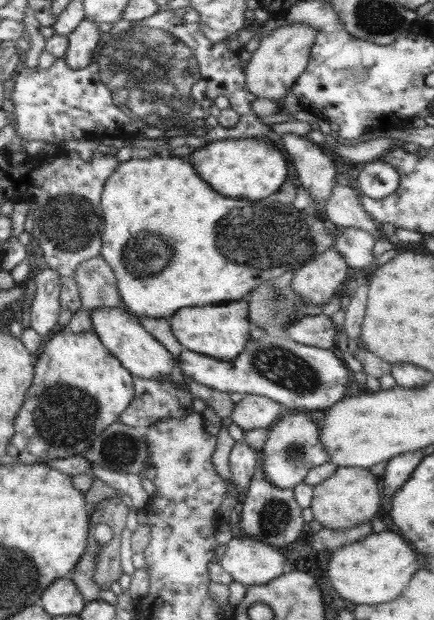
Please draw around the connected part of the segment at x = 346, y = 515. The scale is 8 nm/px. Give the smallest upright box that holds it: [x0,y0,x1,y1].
[311,467,381,529]

